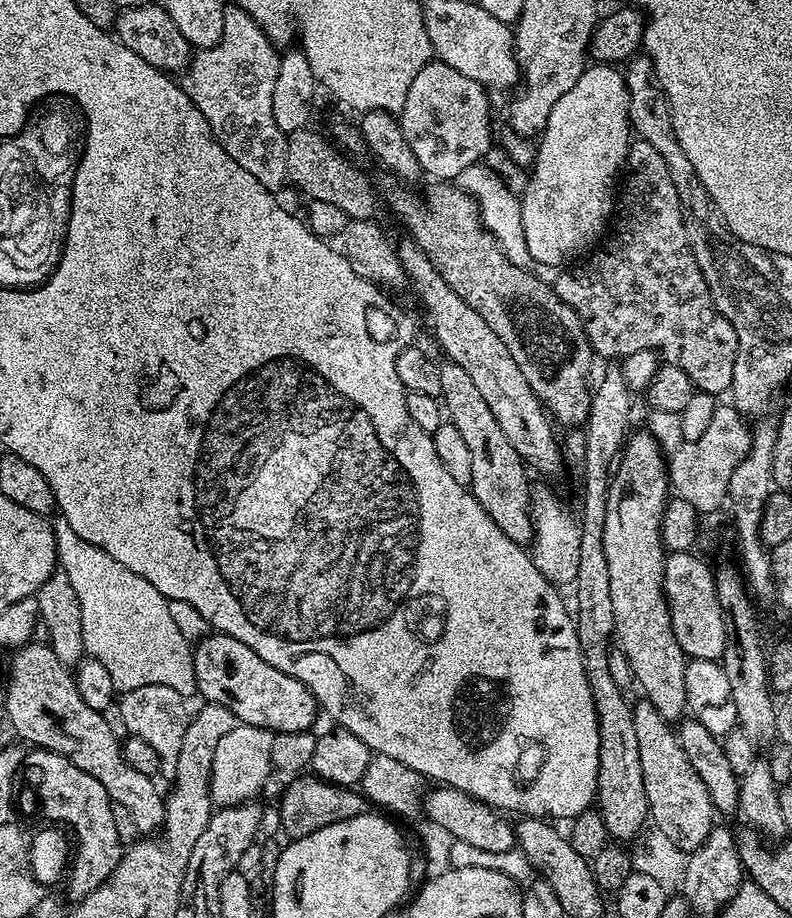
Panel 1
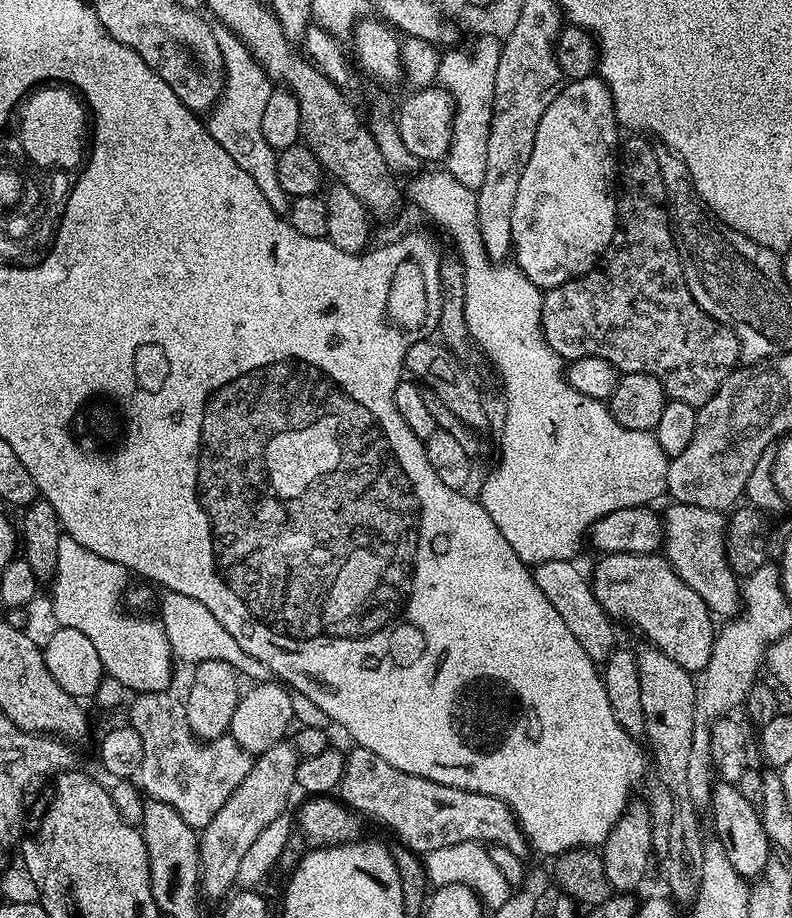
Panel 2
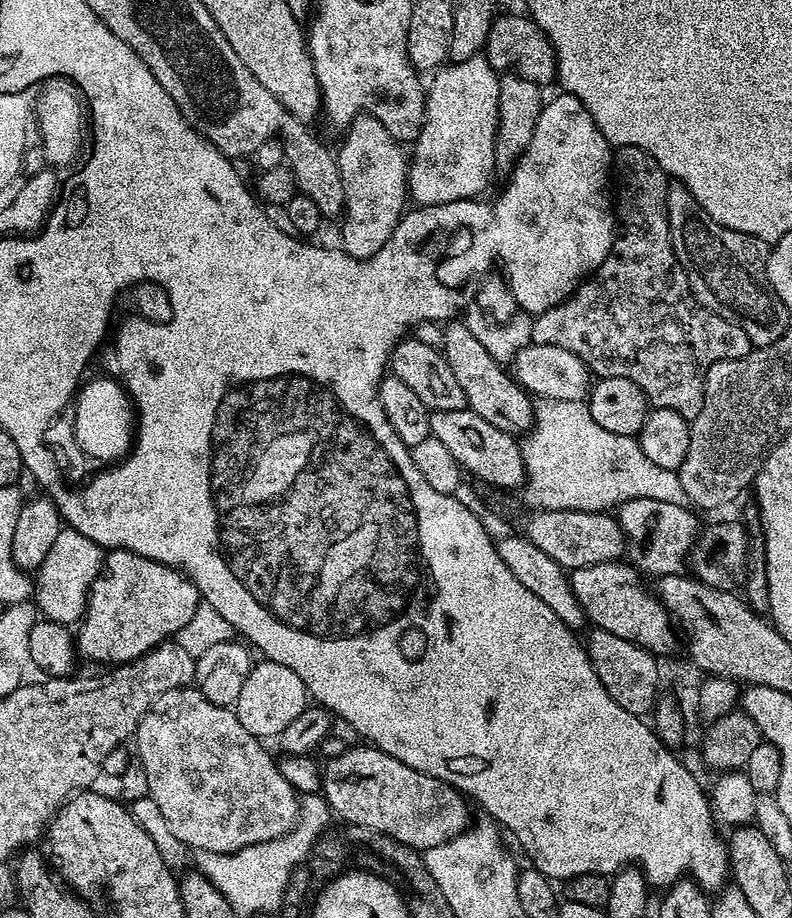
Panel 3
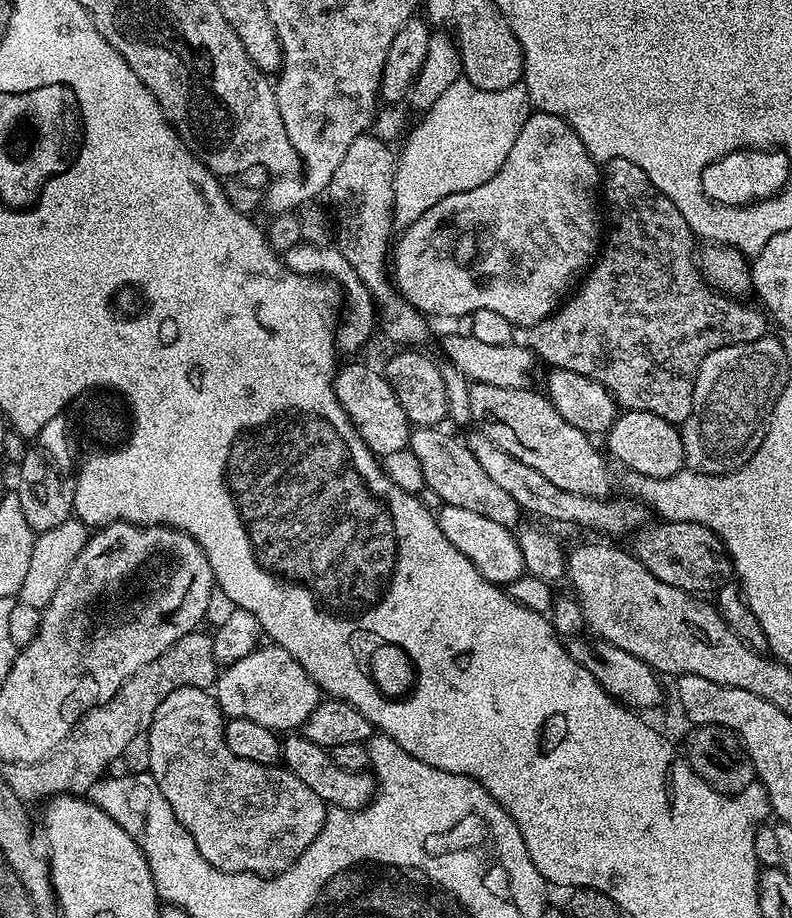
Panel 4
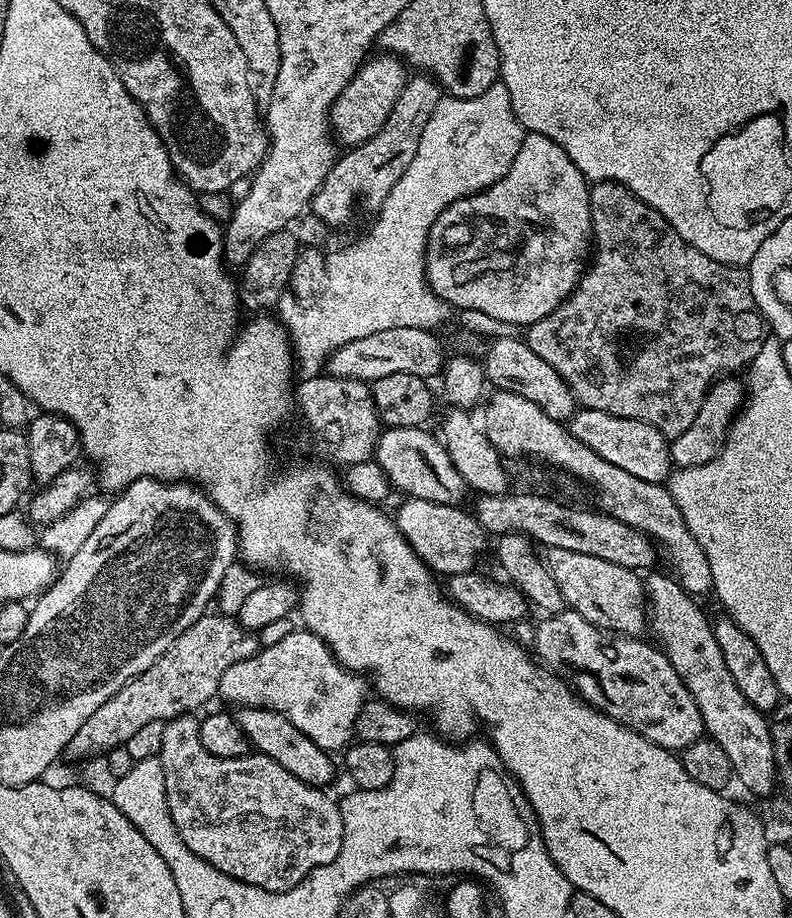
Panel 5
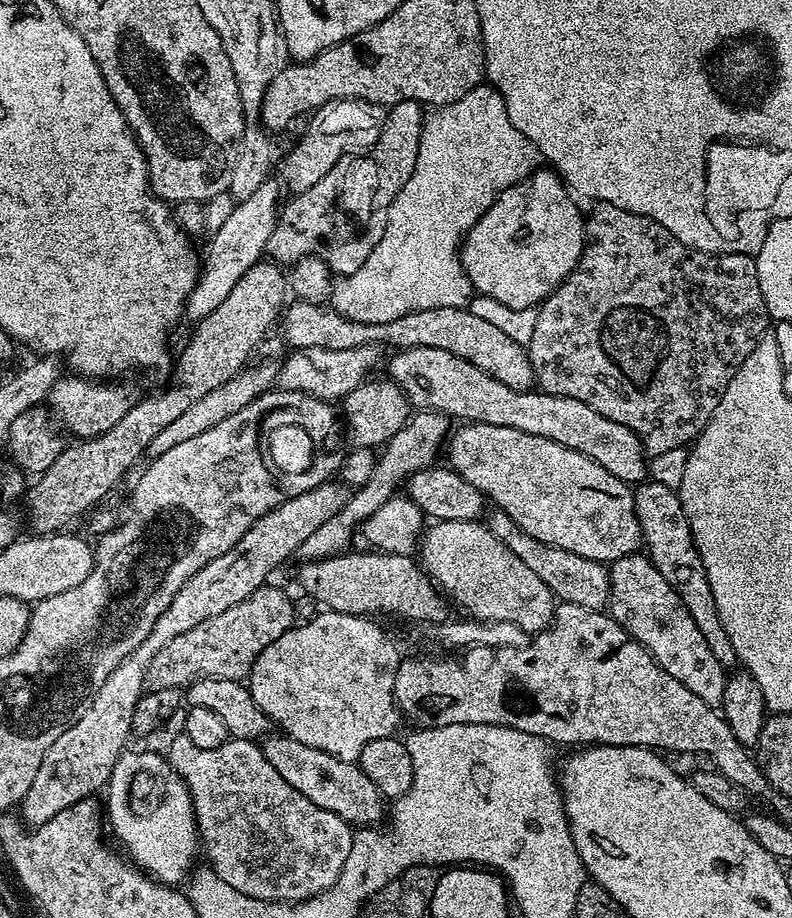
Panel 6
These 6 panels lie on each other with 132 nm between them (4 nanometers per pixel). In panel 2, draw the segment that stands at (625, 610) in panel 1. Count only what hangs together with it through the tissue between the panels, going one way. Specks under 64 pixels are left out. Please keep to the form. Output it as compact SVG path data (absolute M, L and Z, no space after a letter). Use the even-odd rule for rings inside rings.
M651 646L635 653L638 677L641 682L642 709L645 714L646 744L650 758L656 762L659 784L671 797L682 796L682 800L693 800L687 785L687 764L690 759L690 742L694 738L696 717L696 682L693 673L682 670L678 662L666 658L662 650Z

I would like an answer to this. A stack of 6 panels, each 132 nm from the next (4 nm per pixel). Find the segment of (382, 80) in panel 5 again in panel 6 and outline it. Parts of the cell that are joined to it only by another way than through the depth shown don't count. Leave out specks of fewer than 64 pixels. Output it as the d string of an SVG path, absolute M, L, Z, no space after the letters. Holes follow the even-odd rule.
M331 100L317 108L307 117L308 125L300 141L286 152L278 165L278 176L283 187L287 191L289 188L292 194L310 190L310 186L326 178L326 174L330 174L330 170L334 170L336 163L344 156L359 156L368 152L382 134L385 115L385 105L369 100Z

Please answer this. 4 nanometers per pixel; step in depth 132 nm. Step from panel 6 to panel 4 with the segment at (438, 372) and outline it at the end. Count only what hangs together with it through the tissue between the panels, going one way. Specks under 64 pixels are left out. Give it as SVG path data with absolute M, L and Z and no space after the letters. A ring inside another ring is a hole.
M621 411L606 433L611 459L625 464L629 473L646 478L670 478L685 467L680 428L649 412Z

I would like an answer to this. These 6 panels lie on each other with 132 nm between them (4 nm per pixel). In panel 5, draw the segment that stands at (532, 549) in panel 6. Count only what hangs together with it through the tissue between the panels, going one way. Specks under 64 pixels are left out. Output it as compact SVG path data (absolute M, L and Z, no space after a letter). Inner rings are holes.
M547 549L546 563L558 589L562 592L565 605L571 611L582 614L591 624L606 628L610 632L619 632L621 636L640 636L650 620L650 609L646 603L646 584L639 580L637 573L626 566L614 566L614 562L605 562L603 558L593 558L590 554L578 554L578 550Z

